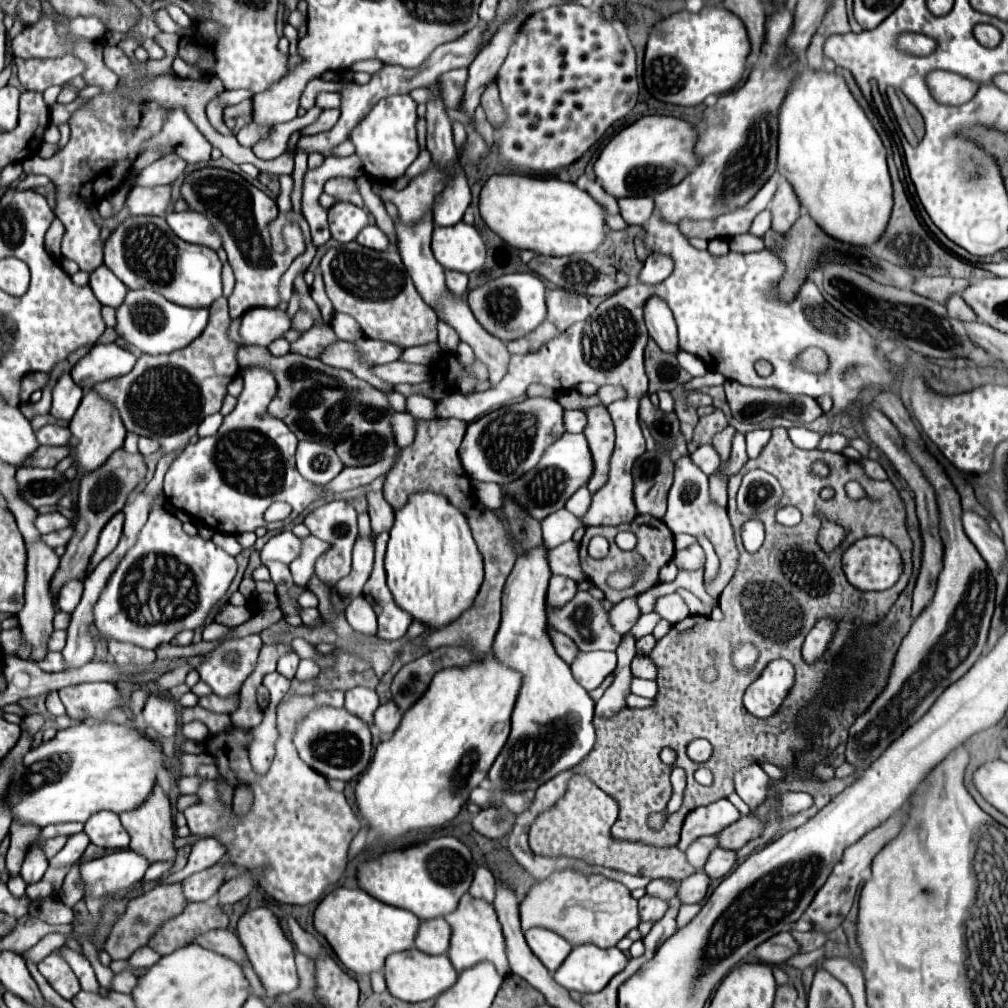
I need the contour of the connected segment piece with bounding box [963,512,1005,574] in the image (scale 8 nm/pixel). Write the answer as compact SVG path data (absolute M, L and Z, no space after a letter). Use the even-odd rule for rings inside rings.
M963 512L963 528L969 540L975 544L979 554L983 556L985 564L993 574L1001 572L1005 564L1005 544L1001 538L997 538L989 524L975 512Z

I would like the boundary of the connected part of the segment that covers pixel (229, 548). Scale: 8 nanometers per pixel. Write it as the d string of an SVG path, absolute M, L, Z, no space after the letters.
M215 532L213 534L213 538L211 538L219 548L223 548L225 552L229 552L231 556L237 556L243 548L241 548L241 544L235 540L235 536L231 536L231 534L221 534L221 532Z

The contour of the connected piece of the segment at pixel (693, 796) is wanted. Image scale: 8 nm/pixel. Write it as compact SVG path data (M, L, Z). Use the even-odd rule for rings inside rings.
M775 428L761 456L755 460L749 460L743 466L743 472L739 472L739 476L733 476L729 480L727 492L729 492L727 512L735 530L737 548L741 550L741 560L739 560L739 568L735 576L725 586L719 598L725 620L709 622L707 618L691 616L691 618L685 618L681 624L673 626L669 634L661 638L649 654L649 658L659 668L659 676L657 676L659 696L655 698L655 706L623 708L613 718L595 716L593 720L593 726L597 732L595 746L589 752L589 756L581 762L581 768L577 768L577 772L591 776L591 780L603 792L607 792L609 796L617 800L619 818L611 828L615 838L639 840L651 846L675 846L679 842L683 820L691 810L699 806L707 806L721 798L727 798L735 792L733 774L737 770L747 768L751 764L761 764L761 762L791 766L797 754L811 750L811 734L809 730L803 730L801 726L797 726L795 722L797 712L803 710L811 700L813 702L819 700L821 690L825 686L825 674L833 668L835 654L841 652L845 640L855 630L857 618L861 620L861 626L871 626L881 622L887 616L889 608L899 598L899 594L903 592L903 588L907 586L911 576L913 542L905 528L905 502L901 500L901 496L897 498L897 488L889 480L879 482L879 480L867 478L861 464L847 456L843 460L843 454L835 454L827 450L801 450L789 440L789 434L785 428ZM817 460L829 466L829 476L821 478L813 472L813 464ZM755 468L763 468L765 472L773 472L773 476L777 476L777 480L781 482L785 490L783 506L795 506L803 514L803 520L797 526L783 526L773 518L775 510L767 512L761 518L761 522L765 524L765 542L755 554L749 554L745 552L741 542L741 526L745 524L745 516L737 510L735 494L741 484L741 476L745 476L745 472ZM849 480L857 480L867 492L867 496L861 500L851 500L845 494L845 484ZM825 486L831 486L835 490L835 496L831 500L823 500L819 496L821 488ZM817 510L823 510L829 522L835 522L843 526L845 530L845 540L833 552L823 552L823 548L817 544L817 534L821 530L821 520L815 516ZM867 534L883 536L891 540L903 556L905 572L901 580L889 590L861 592L847 582L841 570L843 550ZM827 616L833 616L833 620L837 620L837 632L829 646L829 656L823 662L809 666L801 658L801 644L807 632L811 630L811 626L817 620ZM741 642L749 642L759 650L759 658L749 672L739 672L729 658L729 650L733 650ZM711 650L717 652L717 658L709 656ZM773 658L789 660L795 666L797 680L791 694L783 702L781 710L775 716L761 720L751 716L745 710L743 692ZM709 666L717 668L717 680L713 682L705 682L701 678L701 672ZM785 724L787 724L785 752L779 752L781 750L777 746L779 732L775 730L779 728L783 730ZM697 738L705 738L713 746L713 756L705 764L701 764L701 766L707 766L715 776L711 786L701 786L693 778L699 764L689 760L685 754L685 748L689 746L689 742ZM663 746L669 746L677 752L677 760L673 766L681 766L687 772L687 788L685 788L685 798L679 812L667 818L665 828L661 832L653 832L647 826L649 814L665 810L671 798L669 776L673 766L665 766L661 762L659 752Z

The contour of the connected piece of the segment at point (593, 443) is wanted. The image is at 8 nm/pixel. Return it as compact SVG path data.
M593 406L589 410L585 410L589 416L589 424L585 428L585 438L589 442L593 460L595 460L595 472L587 484L589 492L597 492L609 476L609 460L615 448L615 428L613 428L613 420L607 412L605 406Z

